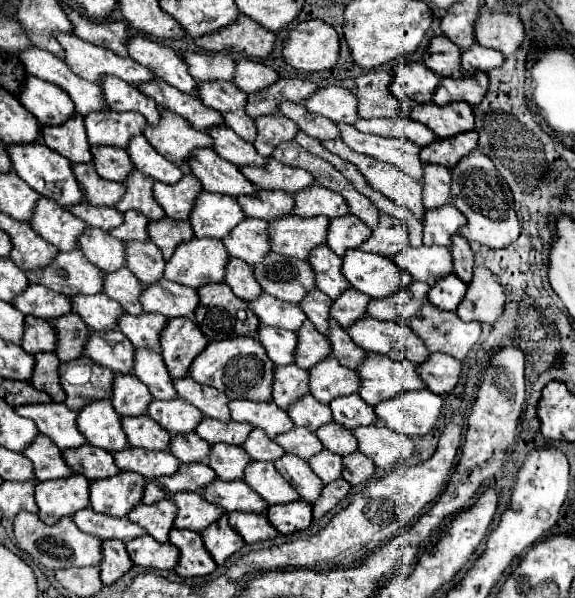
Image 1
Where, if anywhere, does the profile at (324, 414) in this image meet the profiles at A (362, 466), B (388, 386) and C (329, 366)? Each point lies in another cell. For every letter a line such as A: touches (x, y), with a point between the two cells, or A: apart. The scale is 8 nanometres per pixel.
A: apart
B: apart
C: touches (317, 399)

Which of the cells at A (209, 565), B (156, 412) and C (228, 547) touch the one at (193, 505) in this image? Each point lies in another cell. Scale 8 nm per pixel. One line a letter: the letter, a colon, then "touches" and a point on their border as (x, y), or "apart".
A: touches (186, 529)
B: apart
C: touches (211, 523)

